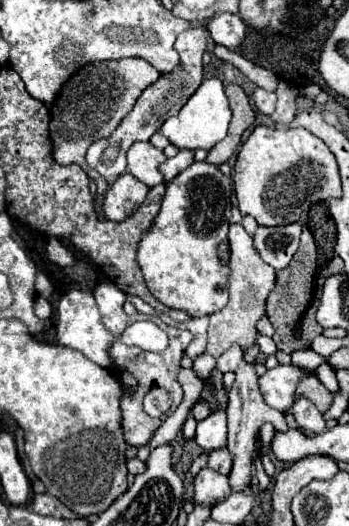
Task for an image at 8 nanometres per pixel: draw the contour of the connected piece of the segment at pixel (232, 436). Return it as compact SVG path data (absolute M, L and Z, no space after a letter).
M233 345L227 353L223 353L219 359L217 359L217 369L221 373L227 373L227 371L233 371L239 379L239 390L234 390L234 394L228 394L228 404L226 408L227 413L227 447L231 449L231 455L235 457L233 461L233 471L229 475L229 483L231 483L231 489L243 489L243 485L249 485L251 483L251 455L253 455L253 445L255 445L255 435L257 431L261 429L263 423L273 423L275 429L279 431L287 431L287 423L285 423L285 417L281 411L269 407L259 391L259 385L257 385L257 375L255 375L255 365L249 365L243 361L243 351Z

